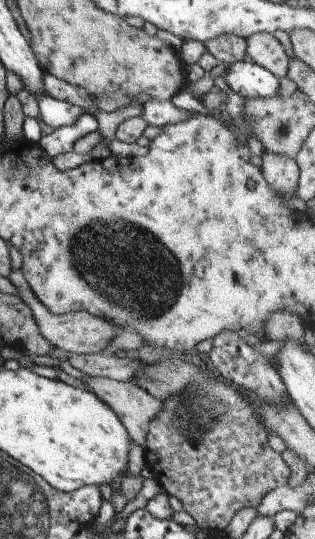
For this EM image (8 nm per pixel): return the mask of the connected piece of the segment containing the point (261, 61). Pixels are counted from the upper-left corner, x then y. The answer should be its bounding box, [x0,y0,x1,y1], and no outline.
[245,33,288,78]

